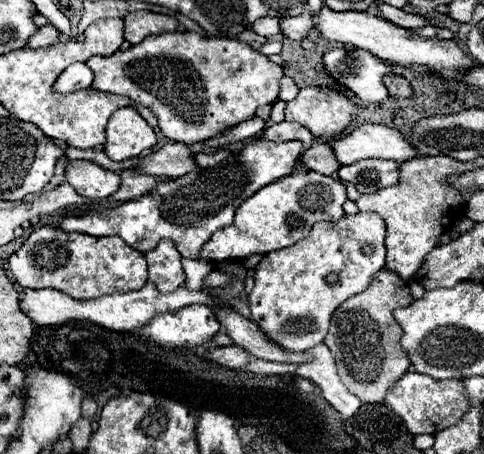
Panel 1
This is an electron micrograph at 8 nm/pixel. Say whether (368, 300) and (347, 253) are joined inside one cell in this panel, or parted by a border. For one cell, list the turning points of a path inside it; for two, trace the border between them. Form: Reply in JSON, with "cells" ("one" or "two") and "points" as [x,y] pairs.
{"cells":"two","points":[[332,319],[334,312],[348,298],[367,290],[374,276],[380,270],[385,269]]}

